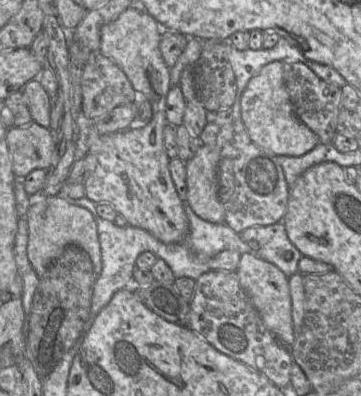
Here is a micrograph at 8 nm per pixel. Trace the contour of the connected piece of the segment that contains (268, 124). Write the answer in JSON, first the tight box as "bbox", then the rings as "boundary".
{"bbox":[241,61,319,156],"boundary":[[[273,61],[252,77],[241,97],[241,116],[250,139],[276,156],[302,156],[319,144],[318,136],[296,116],[283,77],[284,63]]]}

